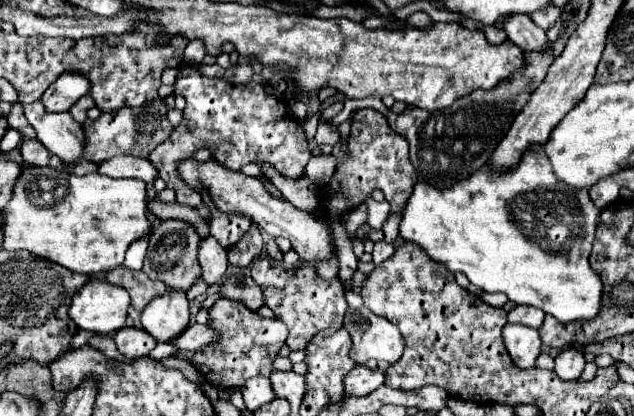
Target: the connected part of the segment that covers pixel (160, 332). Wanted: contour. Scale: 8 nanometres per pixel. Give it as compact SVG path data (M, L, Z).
M168 290L142 310L142 328L158 342L170 342L188 328L188 298L184 290Z

